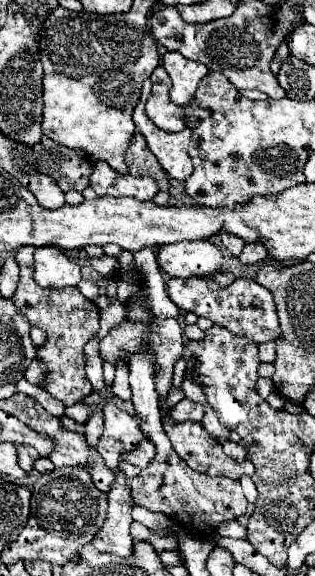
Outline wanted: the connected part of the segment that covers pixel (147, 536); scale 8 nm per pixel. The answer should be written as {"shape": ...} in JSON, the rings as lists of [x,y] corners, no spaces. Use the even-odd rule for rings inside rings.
{"shape":[[[138,521],[132,523],[132,527],[130,527],[130,535],[132,535],[134,541],[146,541],[146,543],[150,543],[152,547],[154,547],[154,541],[156,541],[156,537],[158,537],[158,535],[150,533],[150,529],[146,529],[146,527],[144,527],[142,523],[138,523]]]}

